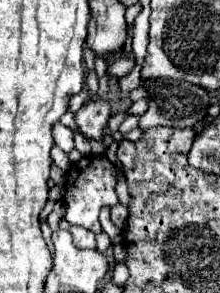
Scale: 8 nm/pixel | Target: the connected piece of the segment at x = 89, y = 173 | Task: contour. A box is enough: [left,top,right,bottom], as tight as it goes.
[64,156,118,234]

